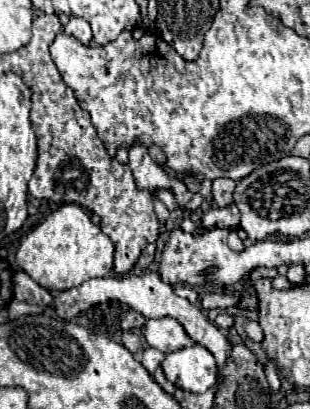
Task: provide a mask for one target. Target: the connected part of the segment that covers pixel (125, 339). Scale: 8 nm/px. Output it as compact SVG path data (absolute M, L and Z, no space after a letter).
M127 331L127 333L123 333L123 337L121 337L121 343L135 355L135 357L139 357L139 353L143 351L143 347L141 347L141 337L139 337L139 331Z

